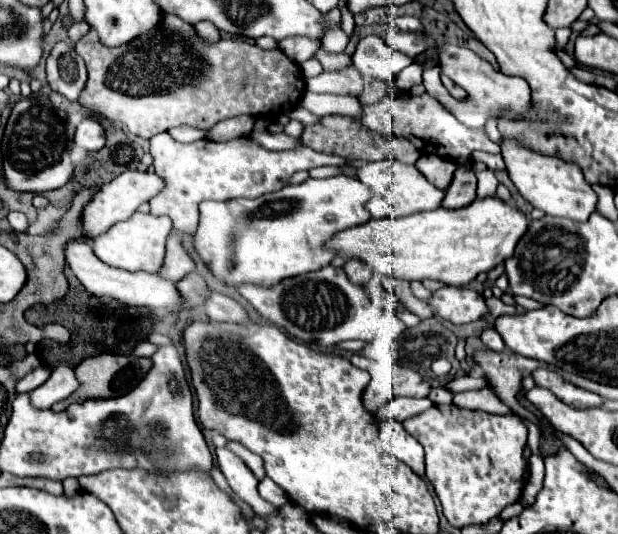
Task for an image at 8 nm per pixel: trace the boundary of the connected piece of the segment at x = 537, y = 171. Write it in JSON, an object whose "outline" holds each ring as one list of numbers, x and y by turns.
{"outline":[[501,142,501,154,505,158,507,172,521,192,521,196,531,202,535,208,543,210,549,216,563,216,571,220,585,222,595,210,597,210,597,192,591,188,591,184,585,182,581,168,575,164,569,164,561,158,549,158,535,154,517,142]]}

